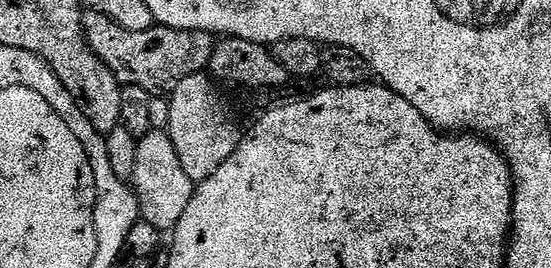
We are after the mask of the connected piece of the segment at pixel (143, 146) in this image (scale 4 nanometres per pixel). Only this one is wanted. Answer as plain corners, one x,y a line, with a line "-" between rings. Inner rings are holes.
155,128
138,139
136,144
136,164
133,167
133,174
130,185
134,189
135,196
139,201
139,213
142,221
148,222
153,228
160,232
174,231
175,225
185,216
185,208
189,208
189,200
193,200
196,183
192,182
189,176
185,176
185,170
181,168
181,162
177,160
177,150
173,148
173,140
170,134
162,129

